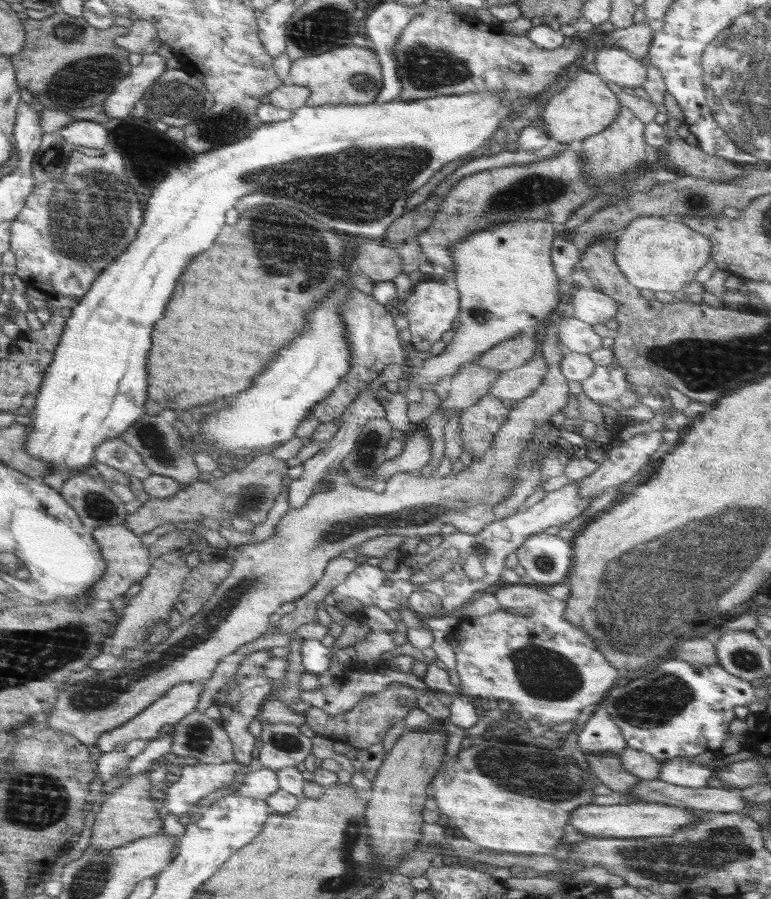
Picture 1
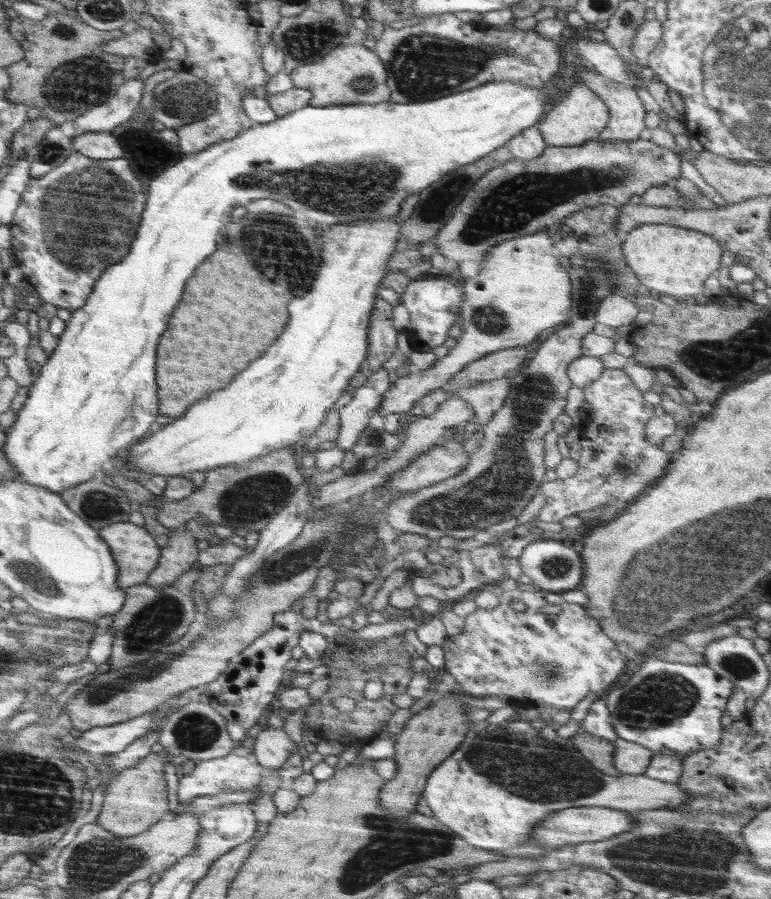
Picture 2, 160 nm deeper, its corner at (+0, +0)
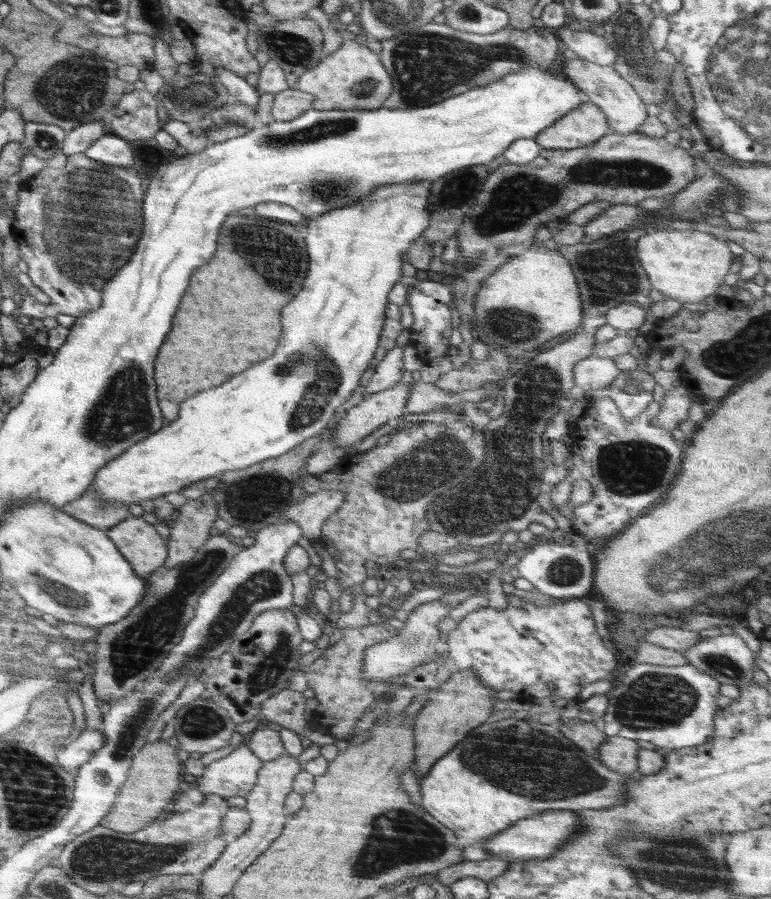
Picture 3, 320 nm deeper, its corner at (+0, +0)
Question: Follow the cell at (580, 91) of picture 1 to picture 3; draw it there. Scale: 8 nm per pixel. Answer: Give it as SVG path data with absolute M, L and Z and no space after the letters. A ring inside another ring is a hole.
M581 93L581 101L583 103L580 106L565 114L562 118L559 118L552 126L545 128L535 136L536 142L543 149L580 148L588 146L596 142L599 138L613 133L613 128L608 124L607 116L602 110L595 104L592 104L587 98L582 98L586 98L584 93Z

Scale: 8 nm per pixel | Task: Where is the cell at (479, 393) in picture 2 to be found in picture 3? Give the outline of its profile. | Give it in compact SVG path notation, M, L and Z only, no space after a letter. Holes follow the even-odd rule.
M420 381L412 383L412 390L408 394L408 402L403 411L406 415L427 413L438 411L442 406L464 404L465 402L480 403L486 399L495 399L494 393L488 386L451 394L442 391L435 383Z

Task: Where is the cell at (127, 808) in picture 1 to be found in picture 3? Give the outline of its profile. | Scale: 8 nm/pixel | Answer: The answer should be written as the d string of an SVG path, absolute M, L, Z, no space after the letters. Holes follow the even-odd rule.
M162 739L144 745L134 757L127 782L120 790L119 800L99 824L112 830L133 833L157 820L162 811L169 810L172 796L179 790L180 780L184 778L180 774L183 763L178 759L179 753L178 749Z

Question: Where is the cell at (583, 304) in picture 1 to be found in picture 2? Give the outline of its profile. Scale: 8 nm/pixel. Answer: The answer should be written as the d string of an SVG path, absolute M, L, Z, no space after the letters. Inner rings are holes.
M616 294L603 298L598 306L596 322L614 328L631 325L639 312L633 301Z

